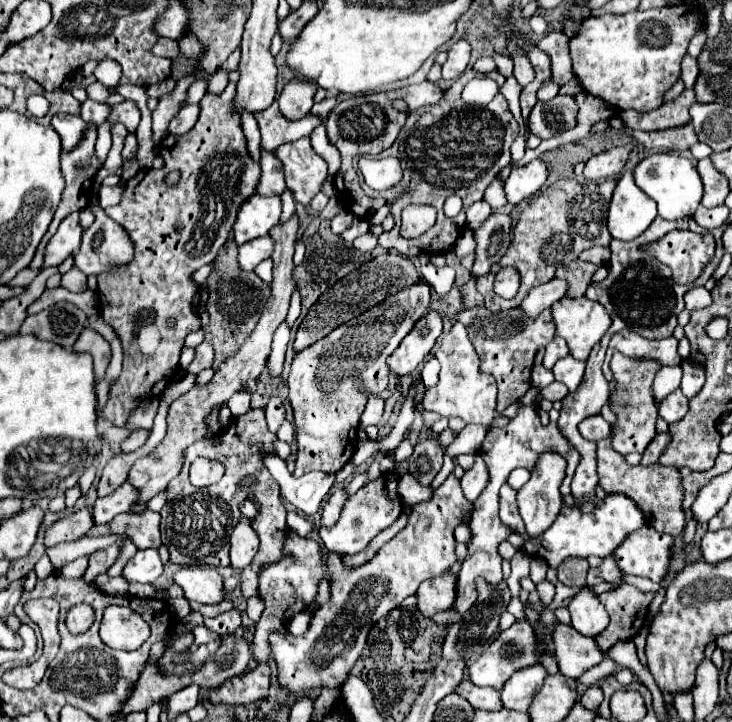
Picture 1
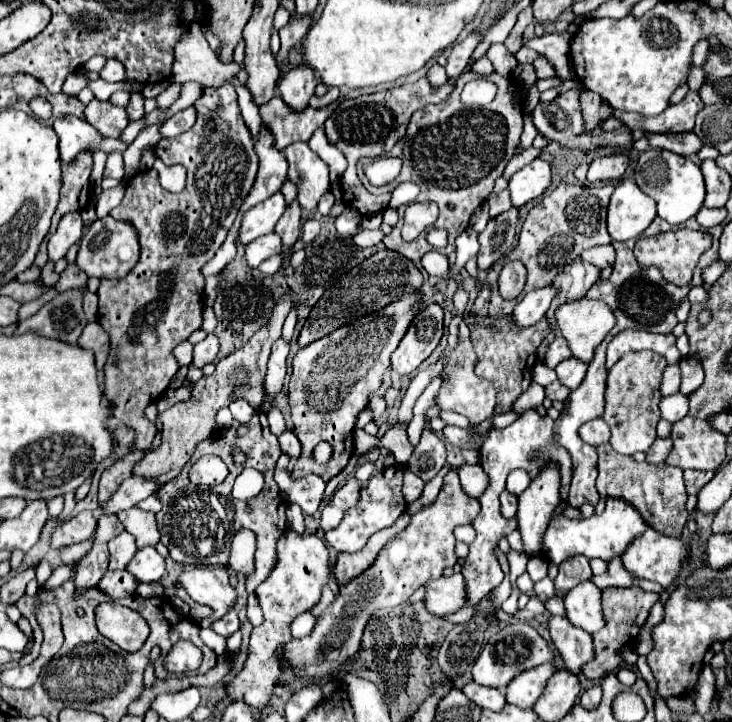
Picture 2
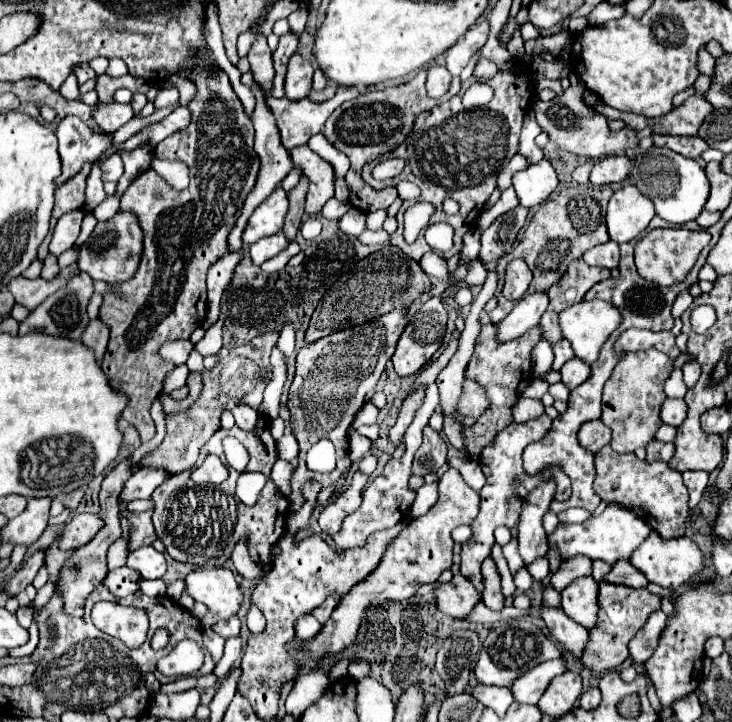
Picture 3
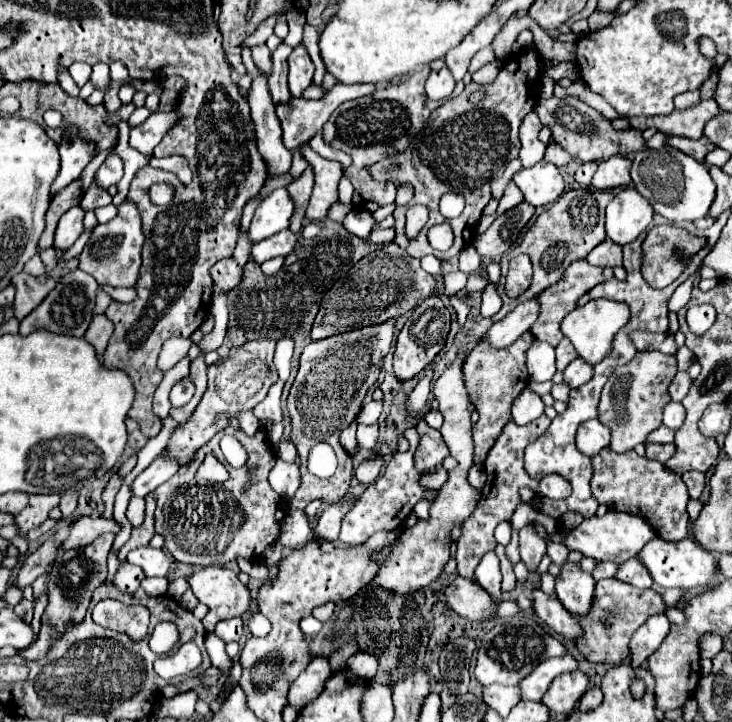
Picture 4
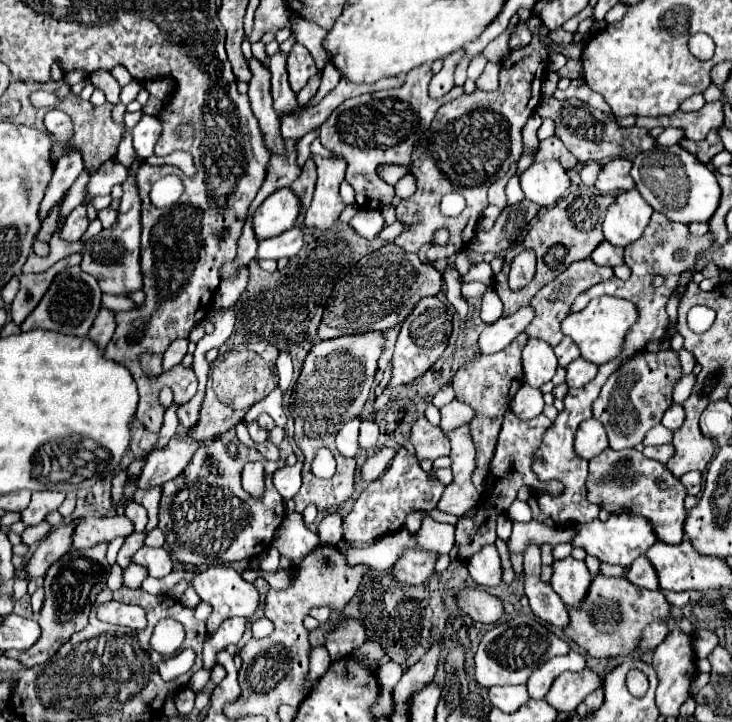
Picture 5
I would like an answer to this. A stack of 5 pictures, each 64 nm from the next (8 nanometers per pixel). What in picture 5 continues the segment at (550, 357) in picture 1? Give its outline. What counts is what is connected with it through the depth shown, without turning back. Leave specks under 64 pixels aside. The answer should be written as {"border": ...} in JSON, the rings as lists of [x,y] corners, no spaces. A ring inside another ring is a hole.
{"border":[[[568,336],[554,348],[554,352],[558,358],[558,366],[562,366],[562,368],[566,368],[572,360],[576,360],[580,356],[580,350],[576,348],[576,344]]]}

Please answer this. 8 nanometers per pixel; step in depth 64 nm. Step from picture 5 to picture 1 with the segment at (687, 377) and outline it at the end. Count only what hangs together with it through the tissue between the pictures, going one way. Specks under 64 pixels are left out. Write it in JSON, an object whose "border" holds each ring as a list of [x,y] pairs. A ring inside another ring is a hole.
{"border":[[[664,366],[656,372],[654,382],[652,382],[652,394],[658,404],[658,400],[666,398],[670,392],[674,392],[680,386],[682,378],[682,368],[680,366]]]}

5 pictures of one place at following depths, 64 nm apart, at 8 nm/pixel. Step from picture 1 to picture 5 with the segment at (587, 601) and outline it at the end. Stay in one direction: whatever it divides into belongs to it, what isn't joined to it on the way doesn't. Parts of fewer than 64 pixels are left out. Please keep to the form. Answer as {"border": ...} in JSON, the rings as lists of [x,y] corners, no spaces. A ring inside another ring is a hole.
{"border":[[[570,556],[566,560],[554,562],[552,568],[552,588],[556,594],[560,594],[562,602],[568,608],[582,604],[584,594],[588,594],[588,584],[592,582],[592,574],[588,572],[586,564]]]}

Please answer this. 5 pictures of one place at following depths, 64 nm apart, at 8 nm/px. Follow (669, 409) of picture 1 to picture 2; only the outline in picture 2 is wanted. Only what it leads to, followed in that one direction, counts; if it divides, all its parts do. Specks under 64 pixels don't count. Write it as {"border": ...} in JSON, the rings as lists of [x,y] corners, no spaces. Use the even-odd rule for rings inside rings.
{"border":[[[676,392],[672,396],[664,396],[660,400],[660,412],[662,412],[664,420],[674,424],[674,422],[682,420],[688,414],[688,398],[680,392]]]}

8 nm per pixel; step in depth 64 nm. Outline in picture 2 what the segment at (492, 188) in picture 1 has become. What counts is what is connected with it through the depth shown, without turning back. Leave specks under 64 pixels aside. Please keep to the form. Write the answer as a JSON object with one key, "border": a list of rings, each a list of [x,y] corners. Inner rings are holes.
{"border":[[[492,192],[486,204],[490,206],[490,216],[492,216],[492,218],[494,218],[494,216],[498,216],[500,212],[504,212],[504,210],[510,210],[510,208],[512,208],[510,194],[508,194],[508,192],[498,192],[498,194],[494,194],[494,192]]]}

